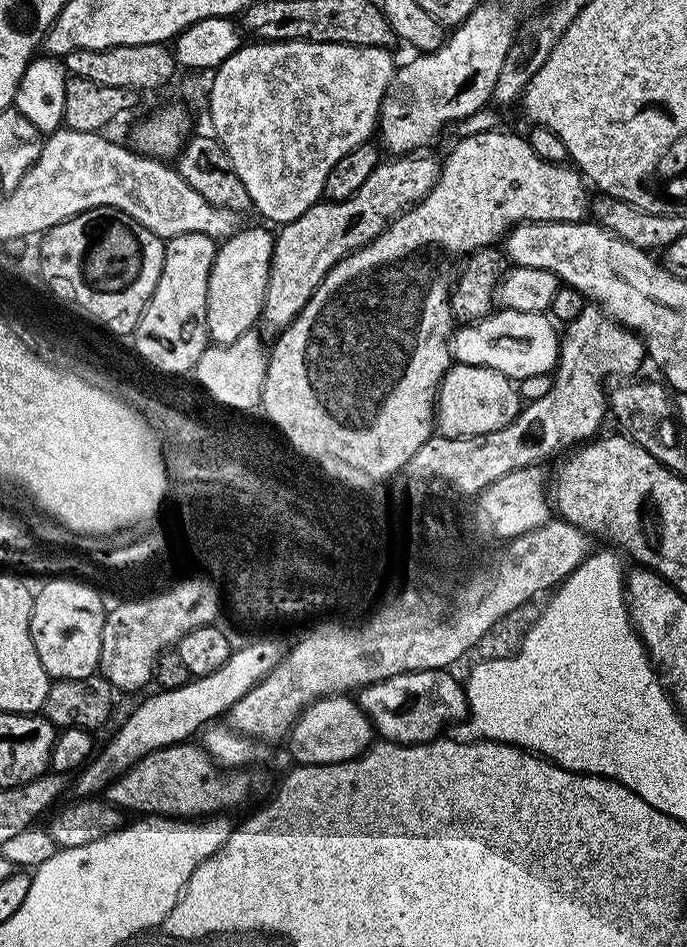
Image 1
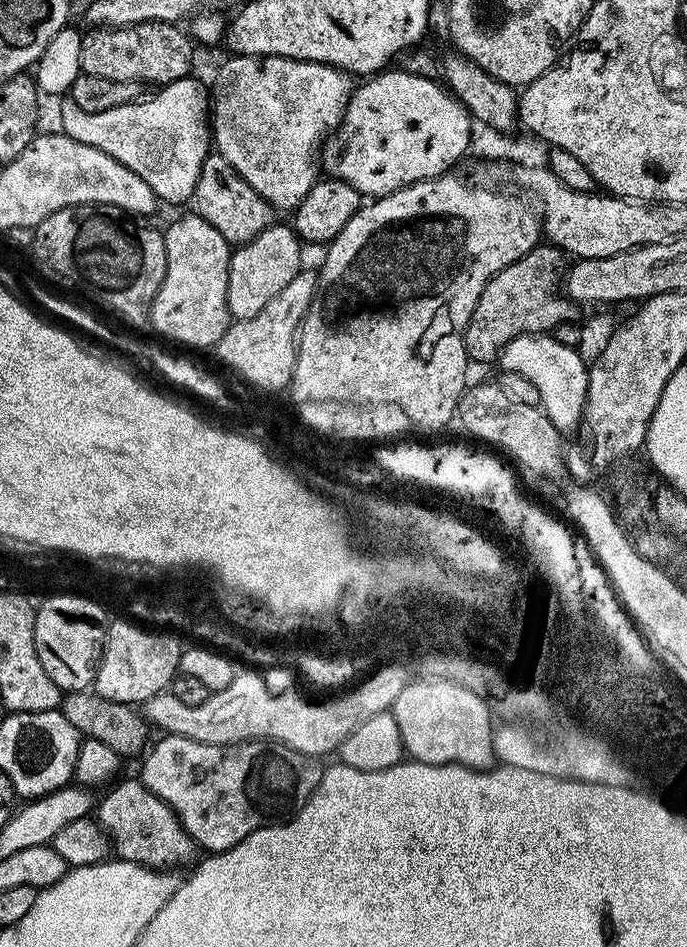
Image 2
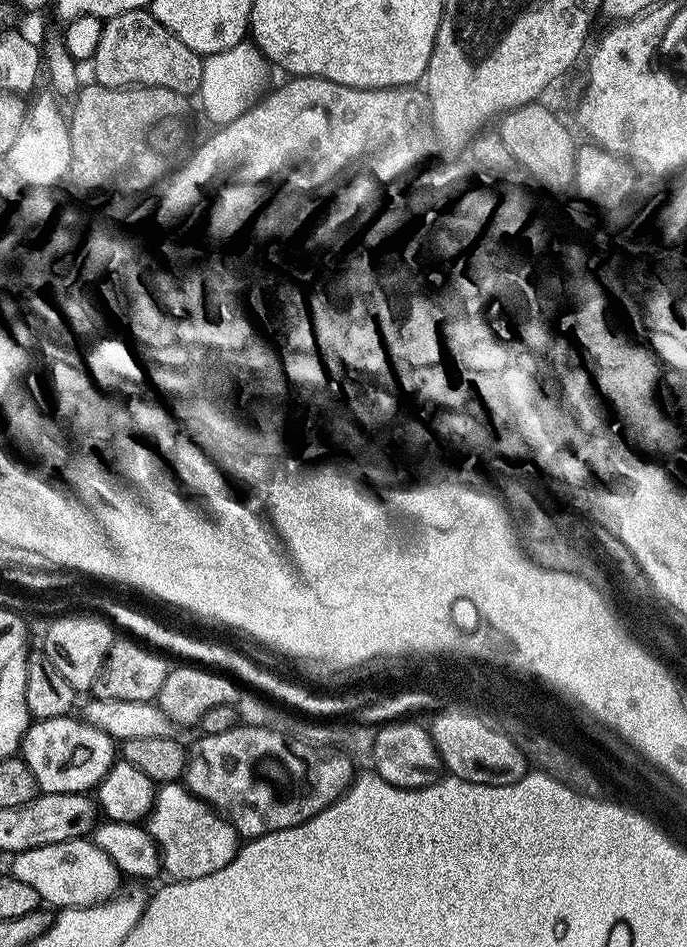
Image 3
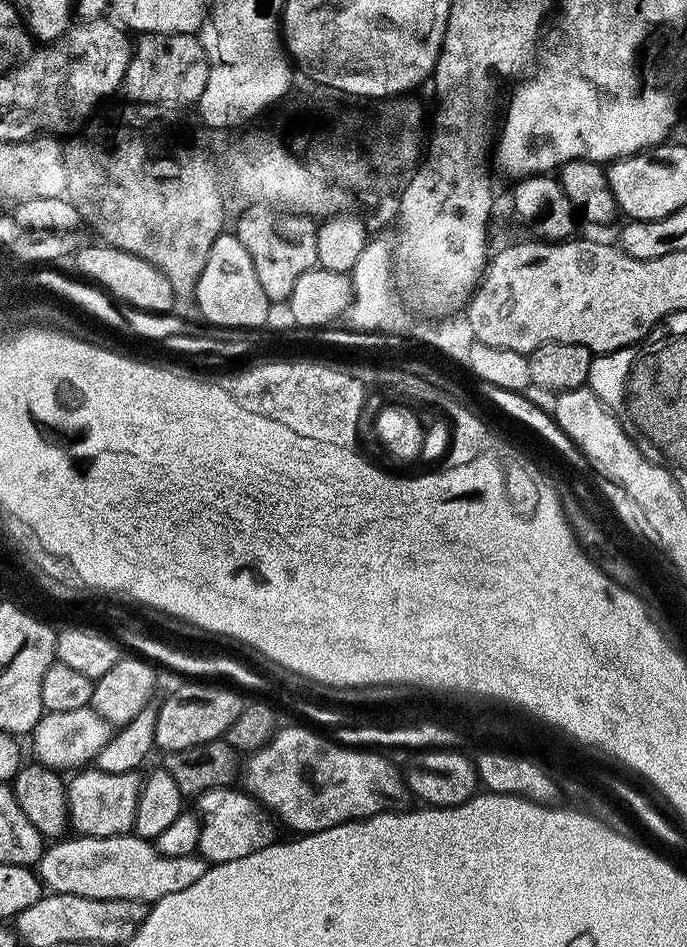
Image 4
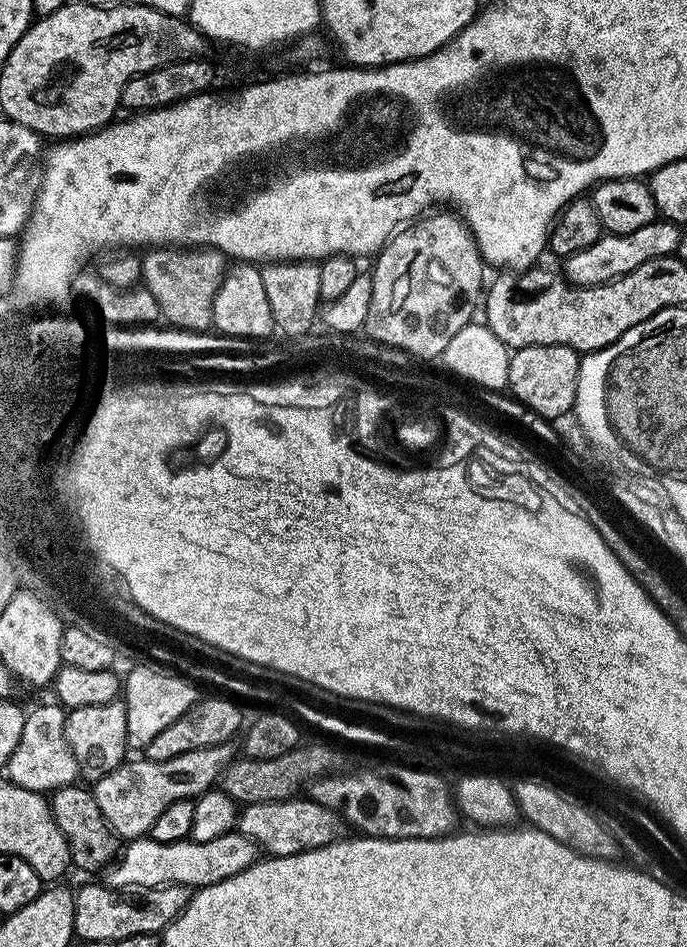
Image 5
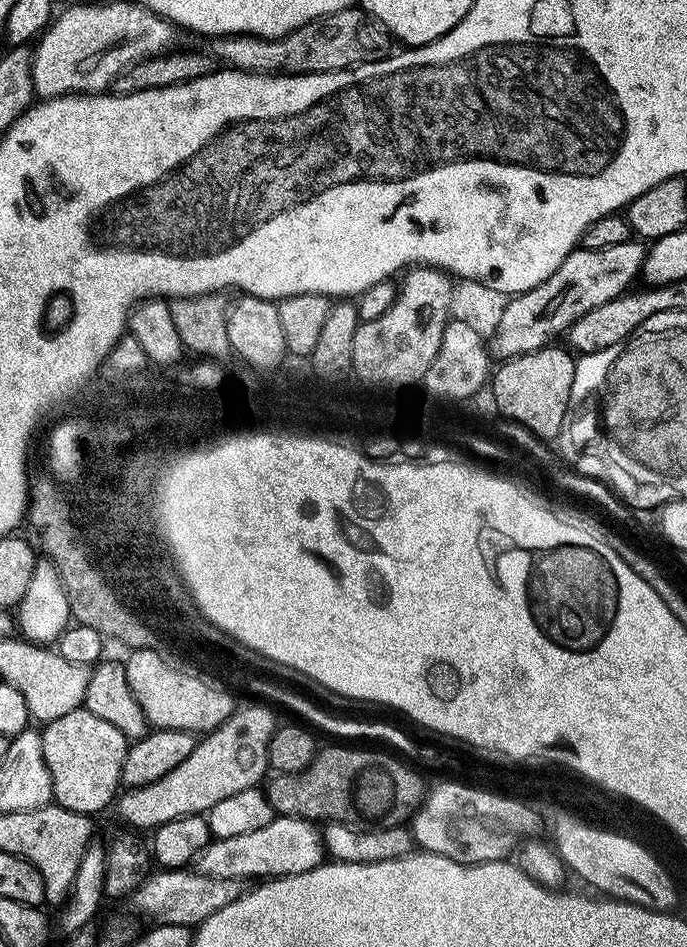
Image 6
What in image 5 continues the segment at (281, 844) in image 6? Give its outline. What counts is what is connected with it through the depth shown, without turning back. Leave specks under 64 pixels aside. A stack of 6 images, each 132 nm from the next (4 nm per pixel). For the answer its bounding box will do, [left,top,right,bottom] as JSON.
[105,830,259,890]

